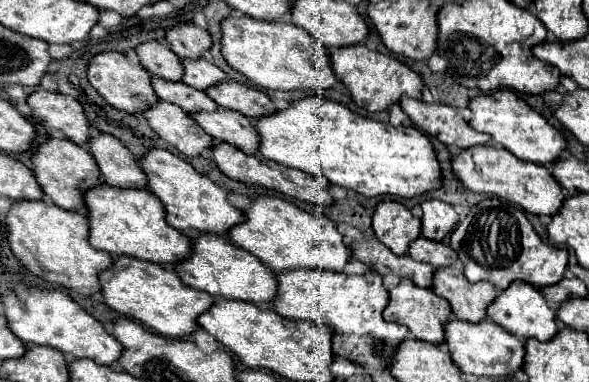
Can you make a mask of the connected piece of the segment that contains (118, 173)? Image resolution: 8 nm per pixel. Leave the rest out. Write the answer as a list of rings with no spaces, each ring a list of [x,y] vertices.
[[[97,132],[85,144],[99,164],[101,176],[107,184],[119,188],[147,188],[147,178],[137,158],[111,134]]]

